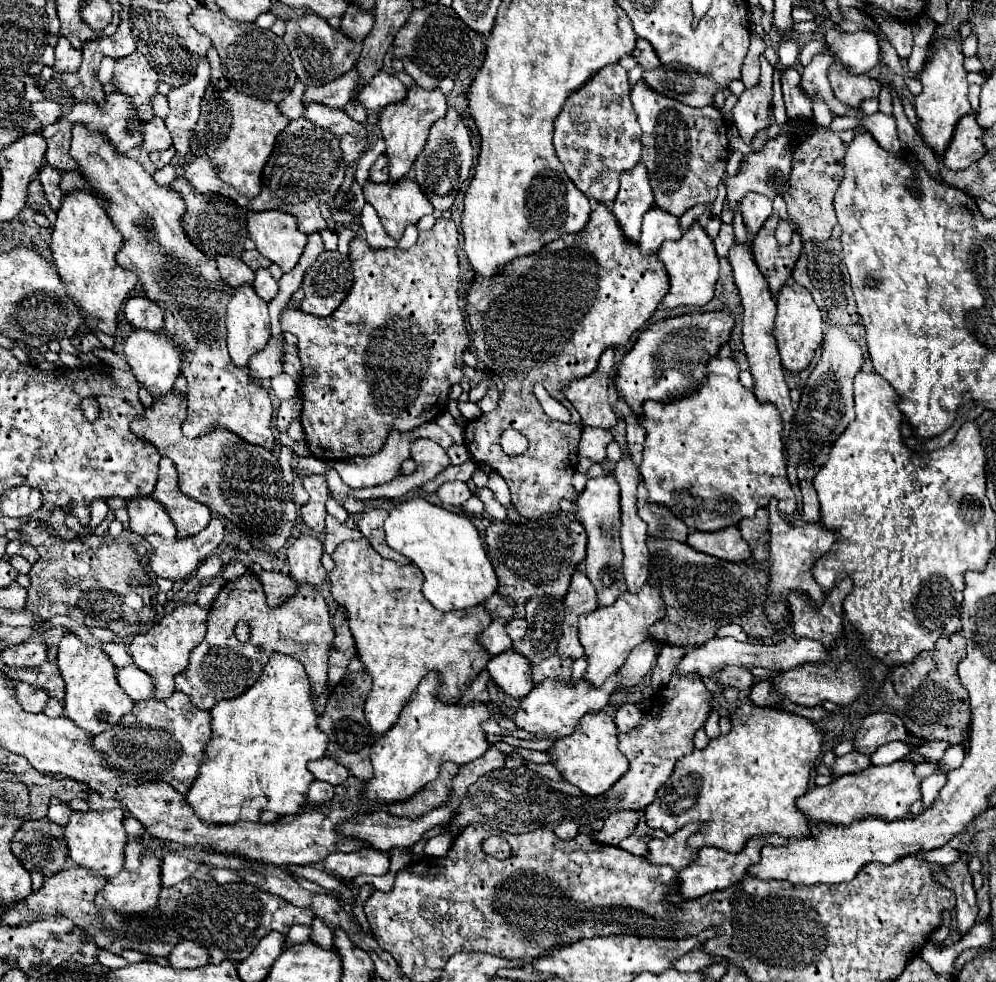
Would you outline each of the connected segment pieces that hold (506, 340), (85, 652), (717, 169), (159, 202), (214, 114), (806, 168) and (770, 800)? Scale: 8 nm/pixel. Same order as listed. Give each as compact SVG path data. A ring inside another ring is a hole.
M597 204L597 206L593 208L587 226L585 226L581 232L577 232L577 234L565 234L565 236L561 236L559 240L553 240L553 242L545 244L545 246L543 246L539 252L535 252L535 254L515 258L513 262L505 264L505 266L499 270L499 274L493 276L493 278L483 278L483 276L475 276L475 278L473 278L471 288L467 290L467 306L465 306L465 310L467 310L467 314L469 314L469 332L471 332L473 350L475 350L475 354L477 354L479 362L485 364L485 368L487 368L489 372L497 374L497 376L503 380L505 390L503 390L503 394L499 396L499 404L497 404L497 408L495 408L493 412L481 414L477 420L469 420L469 422L465 424L463 438L465 438L465 446L467 446L467 450L469 450L469 454L471 454L471 458L473 458L473 462L477 462L479 466L489 466L493 472L499 472L499 476L507 482L507 486L511 488L513 506L517 508L517 512L519 512L521 516L525 516L525 518L539 518L539 516L549 514L549 512L559 512L559 502L561 502L563 498L575 500L575 494L573 494L575 490L573 490L573 486L571 486L571 476L575 474L575 468L577 468L577 444L579 444L579 440L581 440L583 426L581 426L579 414L575 412L575 408L571 406L571 402L563 396L561 388L563 388L565 384L573 382L575 378L585 378L585 376L589 376L589 374L597 368L597 362L599 362L599 356L601 356L603 350L613 348L613 346L619 346L619 344L627 344L629 338L631 338L631 334L633 334L637 328L641 328L641 326L653 316L653 312L657 310L657 306L661 304L661 300L663 300L663 296L665 296L667 292L669 292L669 280L667 280L667 272L665 272L665 266L661 264L661 260L659 260L657 256L643 256L635 244L629 244L629 242L625 240L621 228L619 228L619 224L617 224L617 220L615 220L615 216L613 216L613 212L609 210L607 204ZM535 384L543 384L545 390L549 392L549 396L555 398L557 402L561 402L561 404L573 414L573 422L571 422L571 424L563 424L563 422L555 422L555 420L547 418L547 414L543 412L543 408L539 406L539 402L537 402L537 398L535 398L535 394L533 394L533 386L535 386ZM507 428L513 428L513 430L525 434L525 438L529 438L529 450L527 450L525 454L521 454L521 456L507 456L507 454L501 450L499 438L501 438L503 430L507 430Z
M67 634L59 642L57 666L65 684L65 712L85 732L99 734L113 728L125 712L131 712L133 700L119 688L115 666L103 650L81 642L75 634Z
M637 82L631 90L631 106L643 130L641 162L647 164L655 206L665 208L673 216L681 216L695 204L711 204L717 198L719 182L725 178L729 156L727 124L721 112L715 106L685 106L653 92L643 82Z
M83 124L73 126L73 138L71 138L71 158L79 164L79 170L89 180L89 184L107 200L107 214L117 226L117 230L123 234L125 244L123 250L117 256L117 264L121 268L133 272L139 278L139 284L143 288L143 296L153 300L161 312L163 312L163 332L177 344L177 350L181 352L181 374L187 380L187 422L183 424L183 434L187 438L199 438L213 428L221 426L239 438L243 438L249 444L257 444L267 448L269 452L275 450L275 436L271 430L271 418L273 418L273 406L267 390L259 386L259 382L253 382L249 378L247 368L237 368L231 364L229 352L227 352L227 328L225 328L225 312L227 302L231 300L233 290L221 280L217 262L213 258L207 258L203 252L199 252L191 240L187 240L187 234L181 226L181 216L185 212L183 198L171 188L171 186L159 186L143 170L143 166L119 152L113 150L113 144L99 132L87 130Z
M235 88L223 92L207 90L201 106L201 116L195 126L197 138L205 144L205 152L219 170L219 178L251 200L261 190L261 172L273 152L275 138L289 120L279 114L277 104L239 94Z
M855 130L831 132L831 134L815 134L803 140L793 150L793 170L789 180L789 190L783 194L787 202L789 220L797 226L797 232L805 242L827 240L831 236L833 226L837 224L837 216L833 210L833 194L843 180L843 156L847 146L851 144Z
M751 708L737 710L731 714L731 732L719 736L707 744L703 750L693 750L691 754L677 760L673 774L657 790L657 796L649 808L643 810L649 828L661 828L673 834L687 822L701 824L701 832L689 838L689 848L717 846L727 852L739 852L751 838L779 834L785 838L807 838L809 820L795 808L795 800L807 792L811 770L821 756L821 732L797 714L775 708Z

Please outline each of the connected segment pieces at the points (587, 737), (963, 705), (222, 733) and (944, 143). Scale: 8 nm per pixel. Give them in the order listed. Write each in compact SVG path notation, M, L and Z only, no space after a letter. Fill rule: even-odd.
M607 712L585 714L579 720L575 732L571 736L561 738L555 744L551 744L551 748L547 752L551 756L551 764L555 764L555 768L561 772L563 780L571 782L587 796L601 796L629 768L627 758L617 748L617 728L615 728L613 718Z
M951 634L949 638L937 640L935 648L929 652L921 652L915 658L915 662L891 668L889 678L891 678L893 686L885 686L885 680L883 680L883 686L871 704L871 712L889 712L889 714L899 716L903 720L907 732L921 740L927 740L927 742L929 740L947 740L951 744L961 744L967 738L969 720L971 720L969 718L969 696L957 676L957 664L963 658L965 658L965 638L961 634Z
M273 654L259 680L243 694L231 700L221 700L211 710L211 738L203 752L203 762L189 790L187 804L205 824L235 824L241 820L267 822L289 814L297 814L305 800L313 774L307 770L309 760L325 756L327 736L317 728L317 714L313 710L315 698L309 692L309 680L299 660L291 656Z
M937 40L929 50L929 64L921 74L923 92L915 96L917 110L917 132L923 138L925 146L929 146L935 154L943 154L953 138L957 122L971 112L967 100L967 72L963 68L965 56L961 54L961 40Z

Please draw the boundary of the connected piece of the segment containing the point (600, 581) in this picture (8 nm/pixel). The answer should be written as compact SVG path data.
M605 460L601 464L607 476L587 480L583 494L577 498L577 512L581 516L581 524L587 532L587 558L585 558L585 574L597 590L599 606L613 604L621 592L627 590L623 578L623 552L619 542L619 526L621 526L621 508L619 508L619 484L613 476L615 462Z

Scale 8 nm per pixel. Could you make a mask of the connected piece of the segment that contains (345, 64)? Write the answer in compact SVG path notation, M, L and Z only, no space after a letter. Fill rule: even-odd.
M307 14L297 20L287 20L287 32L283 36L283 42L293 58L293 70L297 74L297 80L301 80L301 84L305 86L321 86L333 82L335 78L349 72L357 64L361 54L359 42L353 42L343 32L331 28L327 20L319 18L317 14Z

